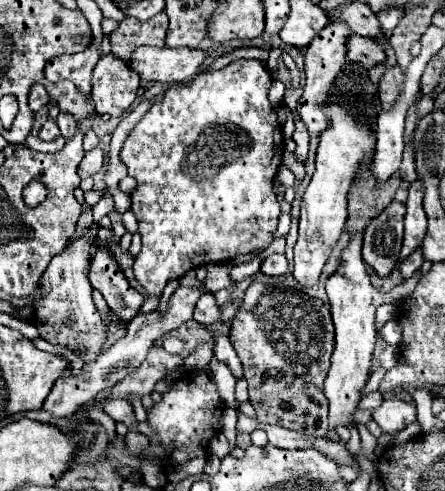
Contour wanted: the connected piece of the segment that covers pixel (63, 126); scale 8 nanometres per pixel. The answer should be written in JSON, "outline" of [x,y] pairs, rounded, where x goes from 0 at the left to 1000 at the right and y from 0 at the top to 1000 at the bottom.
{"outline":[[[135,230],[130,234],[130,259],[139,279],[162,279],[171,271],[171,242],[157,230]]]}

